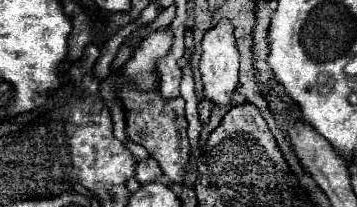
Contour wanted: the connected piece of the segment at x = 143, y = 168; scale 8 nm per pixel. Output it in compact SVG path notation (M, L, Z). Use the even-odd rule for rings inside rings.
M148 158L148 160L140 160L136 164L136 180L138 182L148 182L148 180L154 180L156 176L160 174L160 166L156 166L156 160L154 158Z

